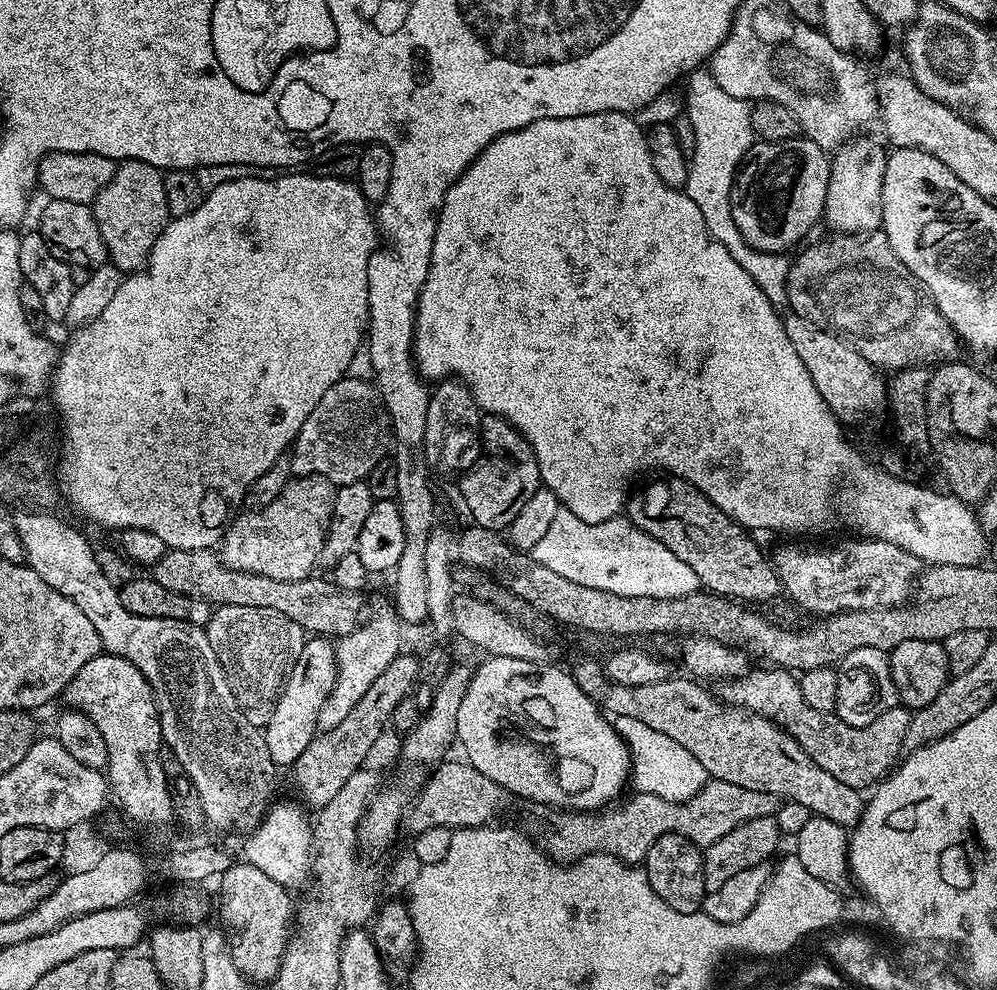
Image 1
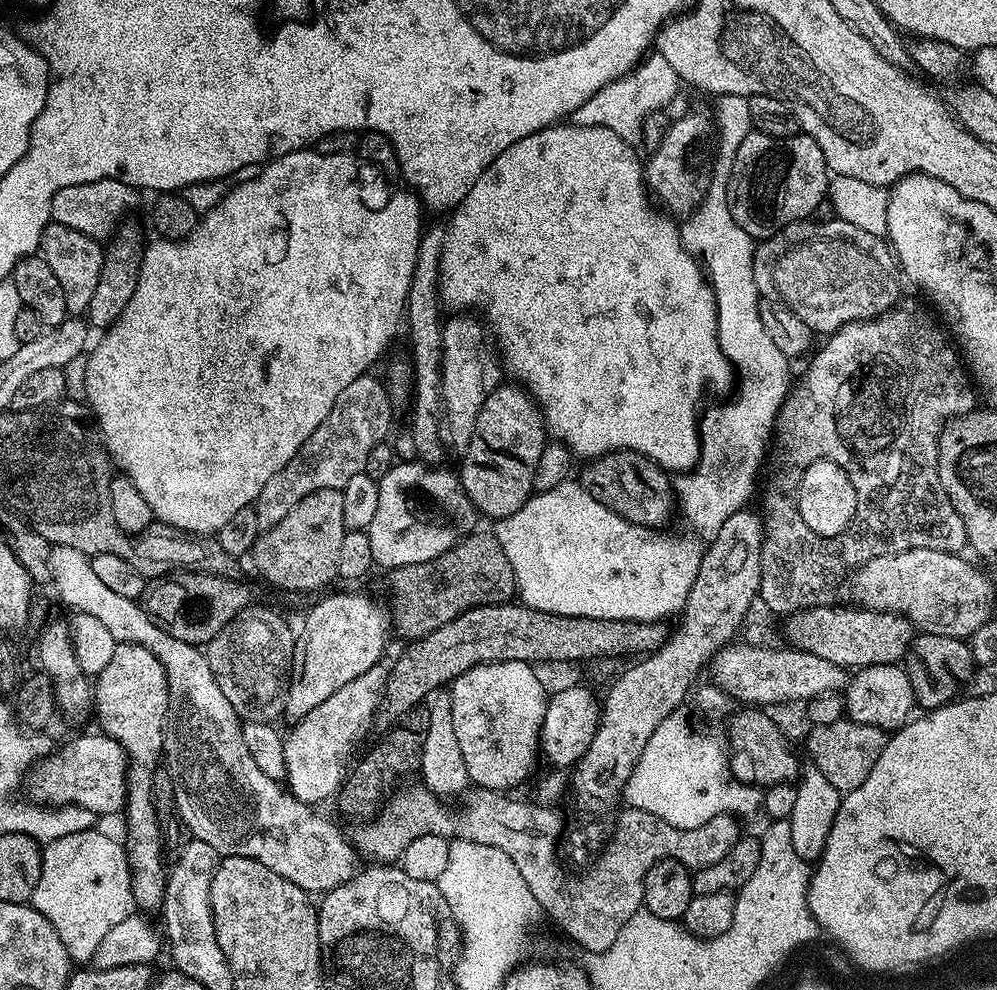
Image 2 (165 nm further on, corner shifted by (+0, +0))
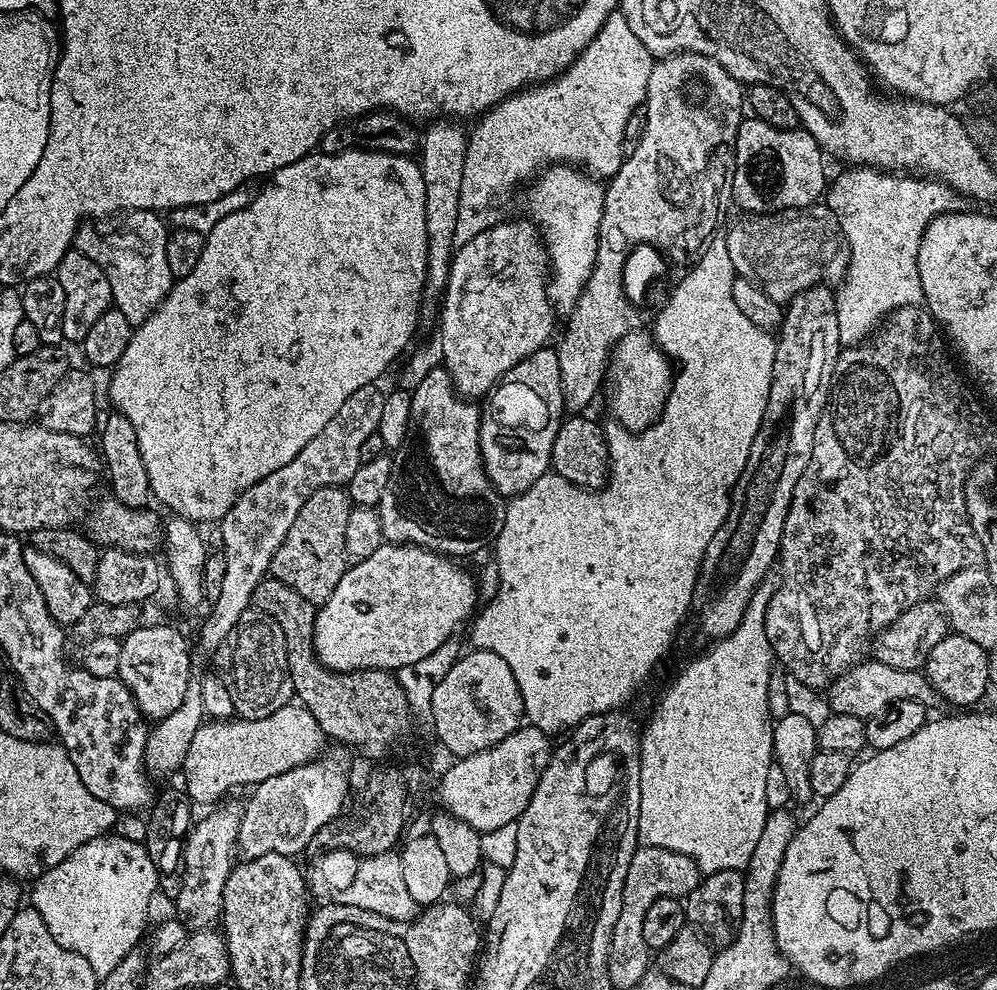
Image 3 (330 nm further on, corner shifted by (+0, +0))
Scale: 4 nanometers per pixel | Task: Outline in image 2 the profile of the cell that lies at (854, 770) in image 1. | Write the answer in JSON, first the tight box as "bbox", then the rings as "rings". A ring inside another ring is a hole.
{"bbox":[807,719,889,794],"rings":[[[850,719],[830,724],[818,724],[808,736],[807,759],[822,772],[823,777],[841,794],[853,792],[874,770],[874,762],[882,758],[882,750],[888,745],[889,733],[878,726],[866,726]]]}

